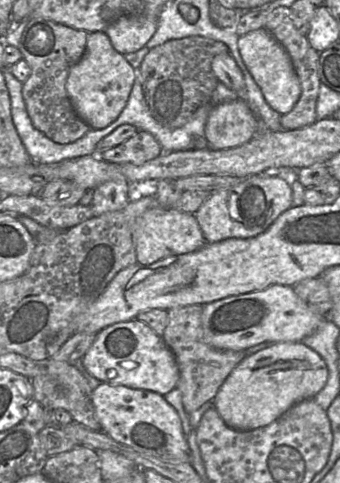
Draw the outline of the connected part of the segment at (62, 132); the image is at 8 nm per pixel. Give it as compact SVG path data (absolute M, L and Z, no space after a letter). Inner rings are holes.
M36 17L29 20L20 38L18 48L30 67L30 75L22 85L27 113L37 130L59 144L73 143L90 129L74 110L66 91L69 70L83 56L88 34L84 30Z

